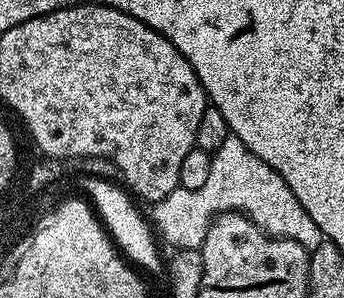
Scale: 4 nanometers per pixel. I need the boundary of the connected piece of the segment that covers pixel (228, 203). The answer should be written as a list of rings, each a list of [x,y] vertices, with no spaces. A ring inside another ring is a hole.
[[[229,134],[222,142],[222,147],[211,154],[210,174],[202,189],[182,189],[176,187],[162,201],[151,204],[150,222],[165,248],[176,251],[199,252],[204,244],[208,226],[213,219],[226,211],[239,211],[253,223],[259,231],[265,231],[273,239],[289,239],[302,245],[308,252],[318,249],[325,237],[314,225],[310,213],[302,209],[302,201],[294,197],[290,185],[262,157],[250,153],[238,137]],[[152,211],[152,215],[151,215]]]

